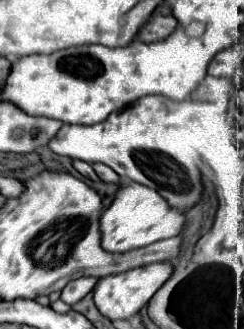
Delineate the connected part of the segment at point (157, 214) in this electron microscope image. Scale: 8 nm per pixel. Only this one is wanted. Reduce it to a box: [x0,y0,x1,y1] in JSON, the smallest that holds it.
[101,183,185,253]

